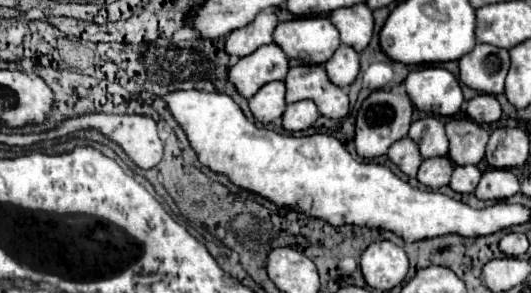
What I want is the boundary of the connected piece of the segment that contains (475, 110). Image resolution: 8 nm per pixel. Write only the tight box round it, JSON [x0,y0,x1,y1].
[465,94,501,124]

